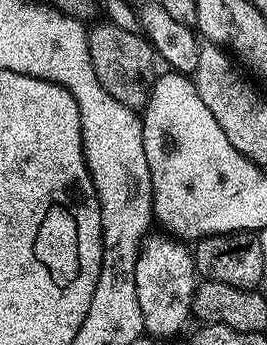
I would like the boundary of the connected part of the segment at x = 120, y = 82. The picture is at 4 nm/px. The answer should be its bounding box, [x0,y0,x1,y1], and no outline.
[88,21,158,110]

